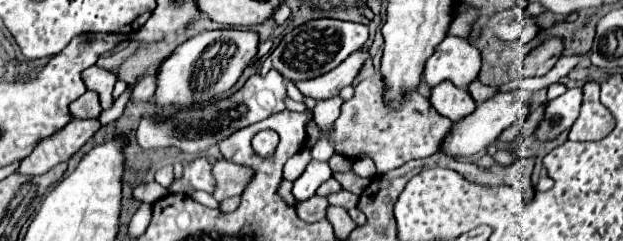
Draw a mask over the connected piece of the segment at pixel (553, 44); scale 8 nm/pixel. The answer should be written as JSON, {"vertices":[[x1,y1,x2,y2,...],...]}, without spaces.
{"vertices":[[559,37,543,39,537,47,529,51,525,59,525,75,527,77,545,75,557,63,557,59,561,57,561,51,563,51,563,41,559,41]]}

